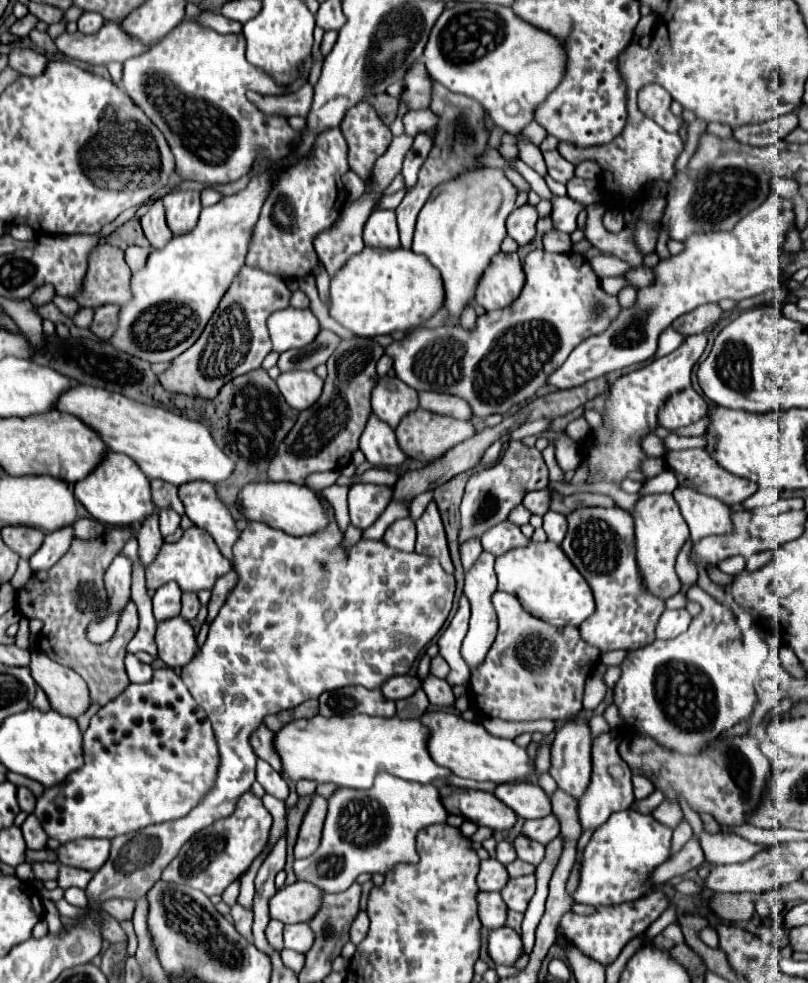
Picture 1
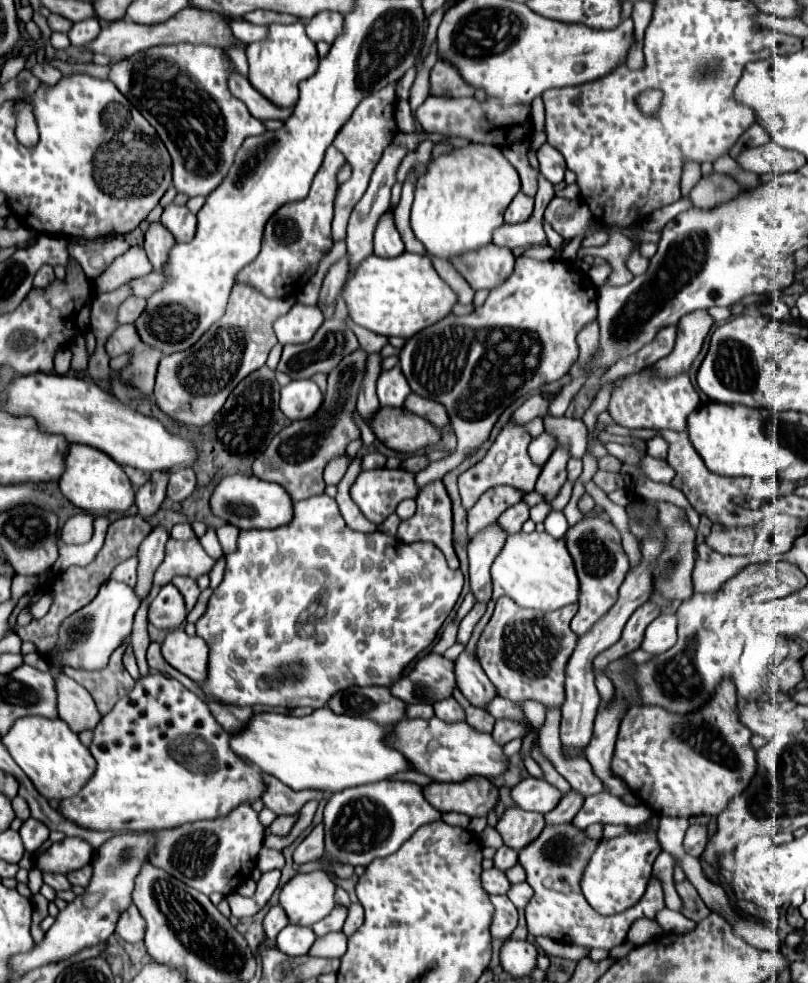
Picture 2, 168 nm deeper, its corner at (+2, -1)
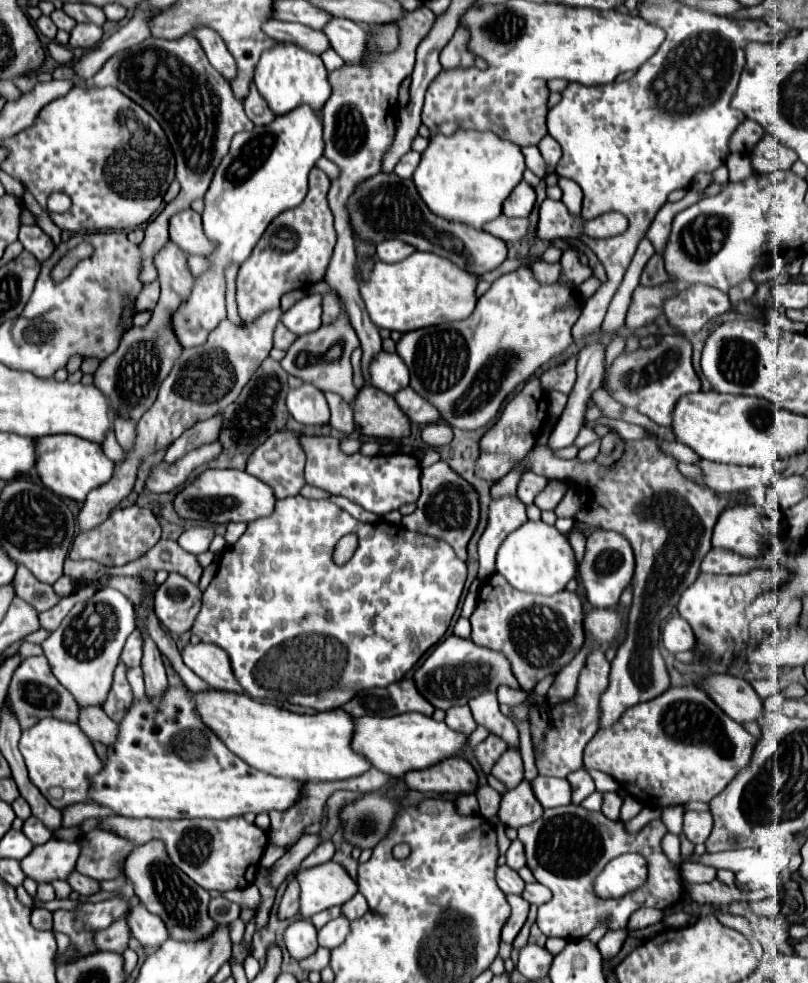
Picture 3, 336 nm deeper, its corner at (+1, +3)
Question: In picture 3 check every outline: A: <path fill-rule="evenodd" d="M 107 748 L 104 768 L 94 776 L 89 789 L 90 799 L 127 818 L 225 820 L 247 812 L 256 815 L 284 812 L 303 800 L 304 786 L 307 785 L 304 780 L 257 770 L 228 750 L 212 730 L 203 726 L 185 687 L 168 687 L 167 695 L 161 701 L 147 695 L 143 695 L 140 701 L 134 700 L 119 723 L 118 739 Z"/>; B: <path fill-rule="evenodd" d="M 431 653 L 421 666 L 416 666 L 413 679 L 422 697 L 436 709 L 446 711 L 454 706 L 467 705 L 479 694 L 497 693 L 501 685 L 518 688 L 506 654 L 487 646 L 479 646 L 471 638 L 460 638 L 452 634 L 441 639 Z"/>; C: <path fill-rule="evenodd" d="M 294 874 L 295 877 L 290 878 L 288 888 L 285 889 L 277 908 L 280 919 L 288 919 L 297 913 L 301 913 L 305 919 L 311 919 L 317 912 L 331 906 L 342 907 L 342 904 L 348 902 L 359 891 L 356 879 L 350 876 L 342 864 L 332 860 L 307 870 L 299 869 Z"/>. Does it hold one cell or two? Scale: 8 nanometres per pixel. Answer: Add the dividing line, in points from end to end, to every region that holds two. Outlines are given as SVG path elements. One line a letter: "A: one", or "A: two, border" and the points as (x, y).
A: one
B: one
C: two, border (296, 877), (299, 885), (299, 912)

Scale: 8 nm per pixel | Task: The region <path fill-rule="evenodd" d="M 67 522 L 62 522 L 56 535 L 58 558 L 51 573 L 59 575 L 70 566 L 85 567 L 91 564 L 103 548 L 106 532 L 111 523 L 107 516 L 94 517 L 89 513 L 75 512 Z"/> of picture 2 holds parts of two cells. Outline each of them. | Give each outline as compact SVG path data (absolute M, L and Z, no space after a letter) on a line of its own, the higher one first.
M75 512L67 522L62 522L60 532L56 535L56 545L84 544L93 534L94 515L84 512Z
M107 516L94 517L93 534L89 541L84 544L60 545L58 547L58 558L50 571L53 576L65 572L70 566L85 567L91 564L103 548L110 523L111 518Z

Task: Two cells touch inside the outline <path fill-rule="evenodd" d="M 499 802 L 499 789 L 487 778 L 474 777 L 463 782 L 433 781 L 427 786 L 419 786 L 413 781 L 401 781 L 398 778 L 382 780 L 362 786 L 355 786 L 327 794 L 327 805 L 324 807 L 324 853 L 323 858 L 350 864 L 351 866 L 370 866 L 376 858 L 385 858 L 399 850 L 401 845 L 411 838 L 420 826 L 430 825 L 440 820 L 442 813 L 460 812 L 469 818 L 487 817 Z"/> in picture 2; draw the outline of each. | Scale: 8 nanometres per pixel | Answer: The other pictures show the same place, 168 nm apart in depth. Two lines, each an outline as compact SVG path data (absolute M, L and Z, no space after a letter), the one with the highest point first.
M487 778L463 782L437 782L423 787L431 806L439 812L460 812L469 818L487 817L499 802L499 789Z
M398 778L355 786L327 794L324 807L323 858L350 864L370 866L376 858L385 858L399 850L420 826L440 820L442 812L431 806L423 793L423 787L413 781Z

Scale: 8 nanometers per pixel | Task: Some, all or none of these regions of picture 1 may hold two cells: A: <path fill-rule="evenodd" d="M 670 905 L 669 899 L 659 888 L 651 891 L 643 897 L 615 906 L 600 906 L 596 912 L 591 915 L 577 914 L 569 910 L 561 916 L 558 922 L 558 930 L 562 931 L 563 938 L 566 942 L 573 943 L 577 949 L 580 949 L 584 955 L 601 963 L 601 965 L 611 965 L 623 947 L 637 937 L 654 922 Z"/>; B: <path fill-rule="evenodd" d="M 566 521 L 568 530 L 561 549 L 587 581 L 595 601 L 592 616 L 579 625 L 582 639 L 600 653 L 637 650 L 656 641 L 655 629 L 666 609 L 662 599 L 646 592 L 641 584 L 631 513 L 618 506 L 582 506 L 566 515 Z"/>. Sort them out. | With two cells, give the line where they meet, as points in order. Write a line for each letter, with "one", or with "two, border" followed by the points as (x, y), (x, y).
A: one
B: one

